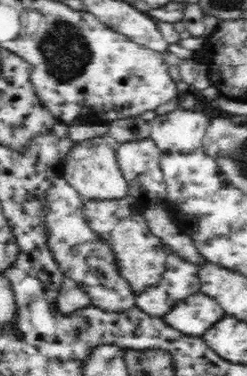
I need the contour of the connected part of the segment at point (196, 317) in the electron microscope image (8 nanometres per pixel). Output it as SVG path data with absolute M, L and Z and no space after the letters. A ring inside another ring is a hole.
M196 292L176 302L160 318L179 332L198 337L223 314L222 306L213 297Z

